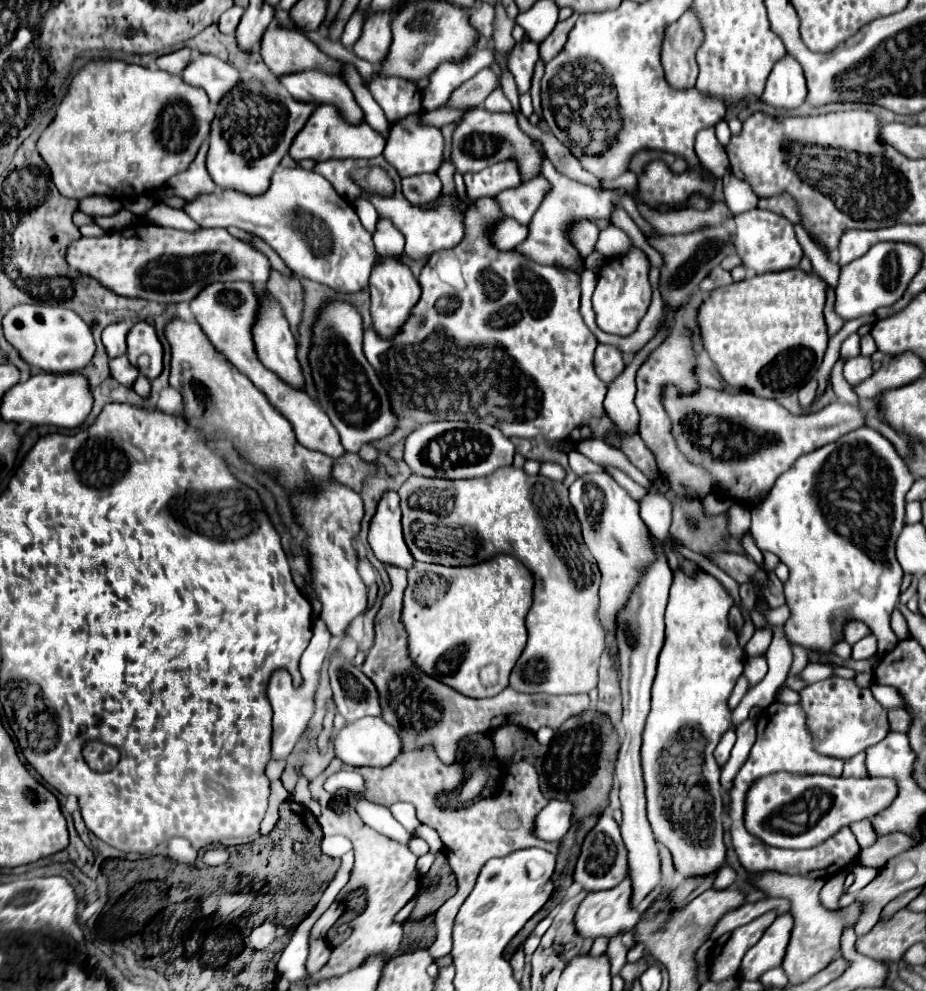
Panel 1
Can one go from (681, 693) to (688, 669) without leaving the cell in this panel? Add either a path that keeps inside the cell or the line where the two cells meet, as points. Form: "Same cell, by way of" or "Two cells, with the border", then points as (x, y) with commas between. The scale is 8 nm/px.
Same cell, by way of (693, 683)

